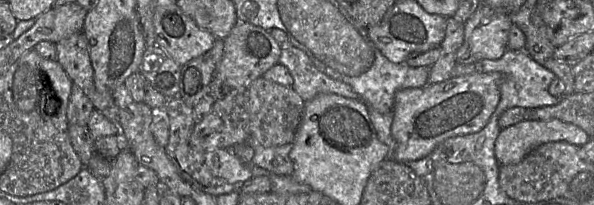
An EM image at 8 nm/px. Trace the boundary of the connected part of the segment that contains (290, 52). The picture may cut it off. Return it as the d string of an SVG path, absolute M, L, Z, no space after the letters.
M296 47L281 49L279 62L293 78L292 88L306 102L318 94L337 94L349 99L359 99L346 83L333 79L320 71L309 56Z

